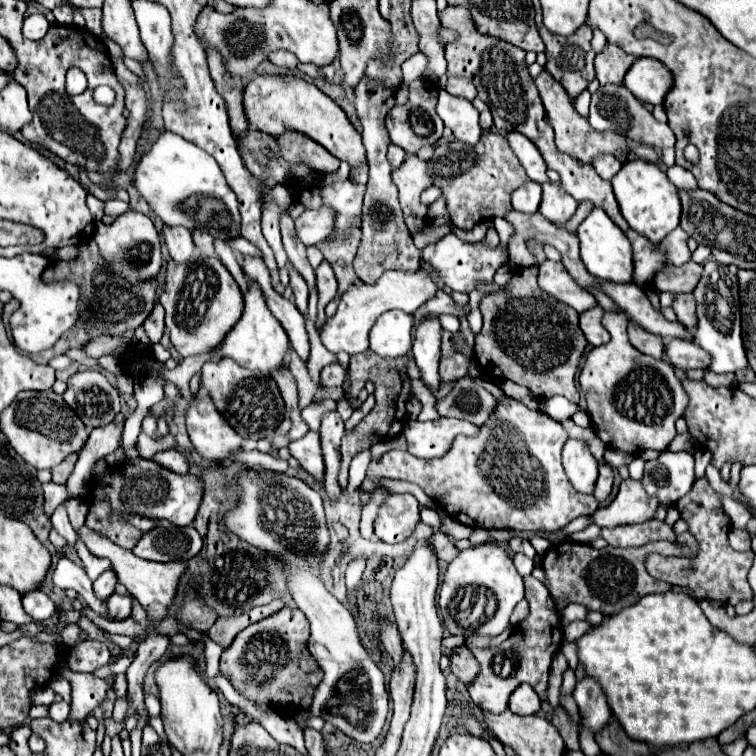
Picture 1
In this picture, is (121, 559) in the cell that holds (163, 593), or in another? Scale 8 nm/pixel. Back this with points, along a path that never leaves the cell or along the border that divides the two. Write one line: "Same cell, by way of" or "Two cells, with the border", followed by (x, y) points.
Same cell, by way of (141, 576)

